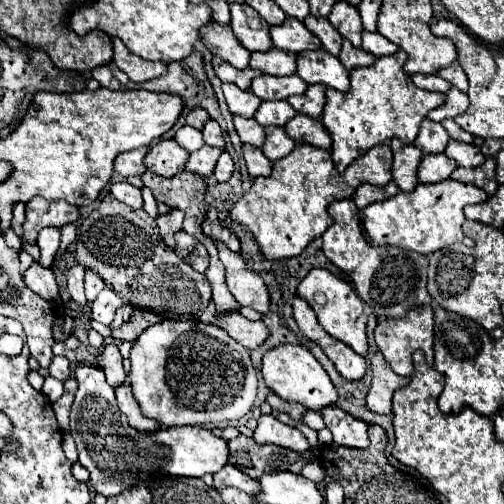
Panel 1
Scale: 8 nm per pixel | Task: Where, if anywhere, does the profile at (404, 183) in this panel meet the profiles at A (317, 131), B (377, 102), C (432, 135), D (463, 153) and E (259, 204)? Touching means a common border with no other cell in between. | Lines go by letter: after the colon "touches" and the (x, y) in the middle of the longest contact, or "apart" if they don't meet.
A: apart
B: touches (400, 140)
C: touches (418, 148)
D: apart
E: touches (392, 160)

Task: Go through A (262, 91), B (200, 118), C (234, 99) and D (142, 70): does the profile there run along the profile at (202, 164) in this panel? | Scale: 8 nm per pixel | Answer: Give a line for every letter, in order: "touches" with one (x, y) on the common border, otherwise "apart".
A: apart
B: apart
C: apart
D: apart

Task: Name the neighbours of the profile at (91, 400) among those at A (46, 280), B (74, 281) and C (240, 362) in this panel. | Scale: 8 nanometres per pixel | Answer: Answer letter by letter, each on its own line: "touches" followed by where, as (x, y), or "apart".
A: apart
B: apart
C: touches (181, 425)

